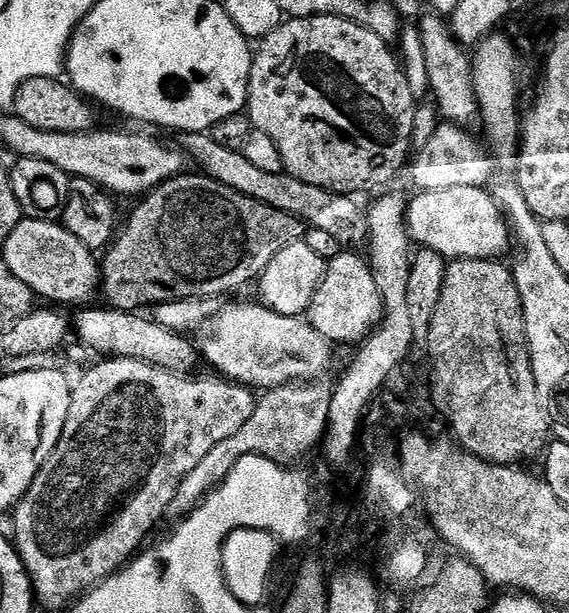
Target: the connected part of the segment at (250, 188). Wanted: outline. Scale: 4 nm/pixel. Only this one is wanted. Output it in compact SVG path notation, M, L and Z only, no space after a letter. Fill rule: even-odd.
M185 133L180 136L180 146L190 160L198 163L200 170L210 179L219 181L255 201L263 201L263 205L271 205L271 209L279 209L283 213L291 213L291 217L300 219L302 223L330 235L337 243L349 249L361 249L366 246L369 237L366 208L356 203L354 196L339 191L328 191L319 185L307 185L307 181L299 181L299 177L285 171L267 173L247 161L240 150L224 147L213 140L209 133ZM185 146L185 147L184 147ZM193 158L193 159L192 159ZM313 226L313 227L312 227Z

